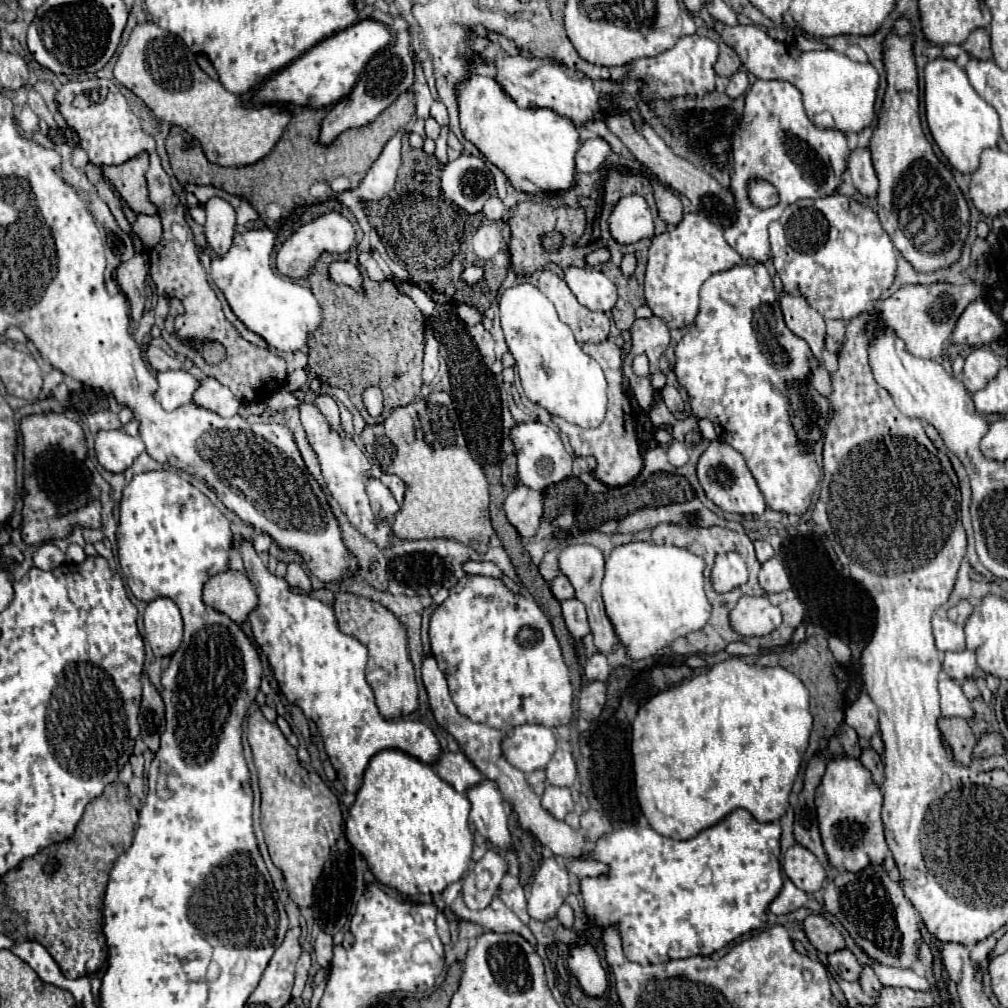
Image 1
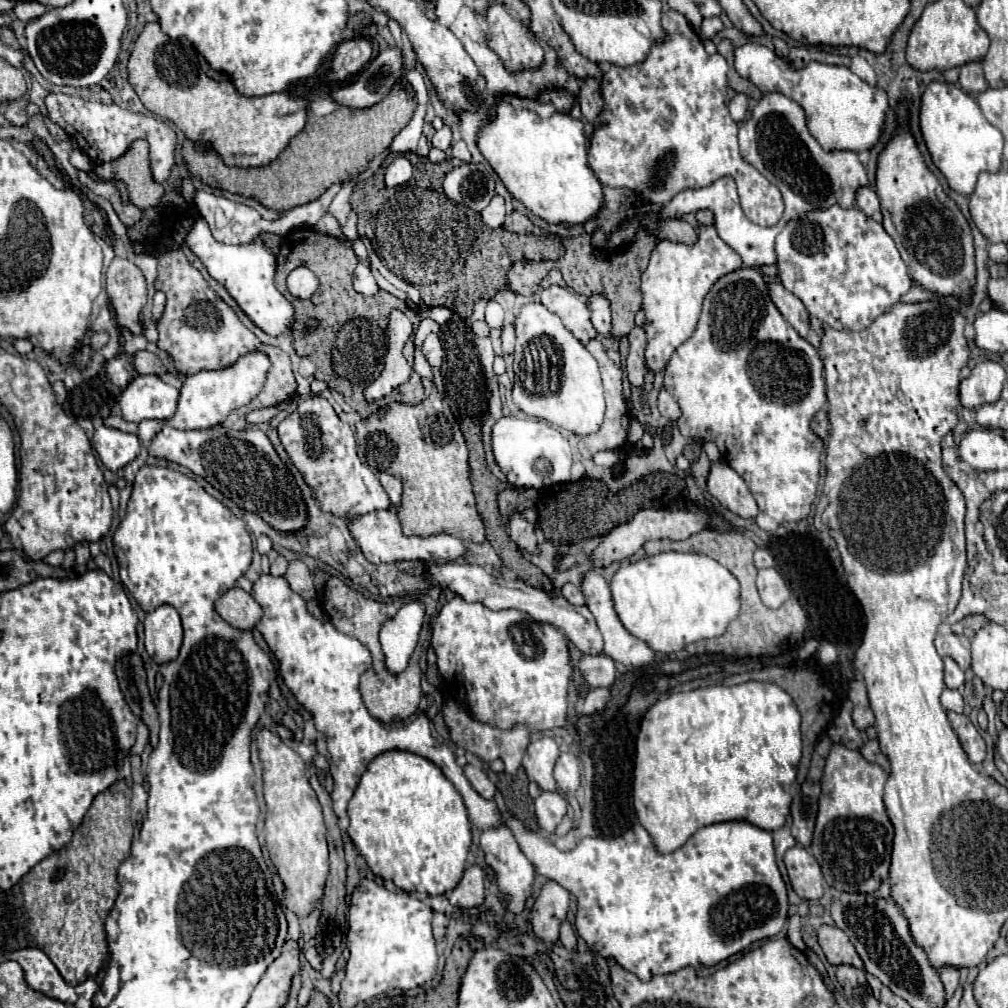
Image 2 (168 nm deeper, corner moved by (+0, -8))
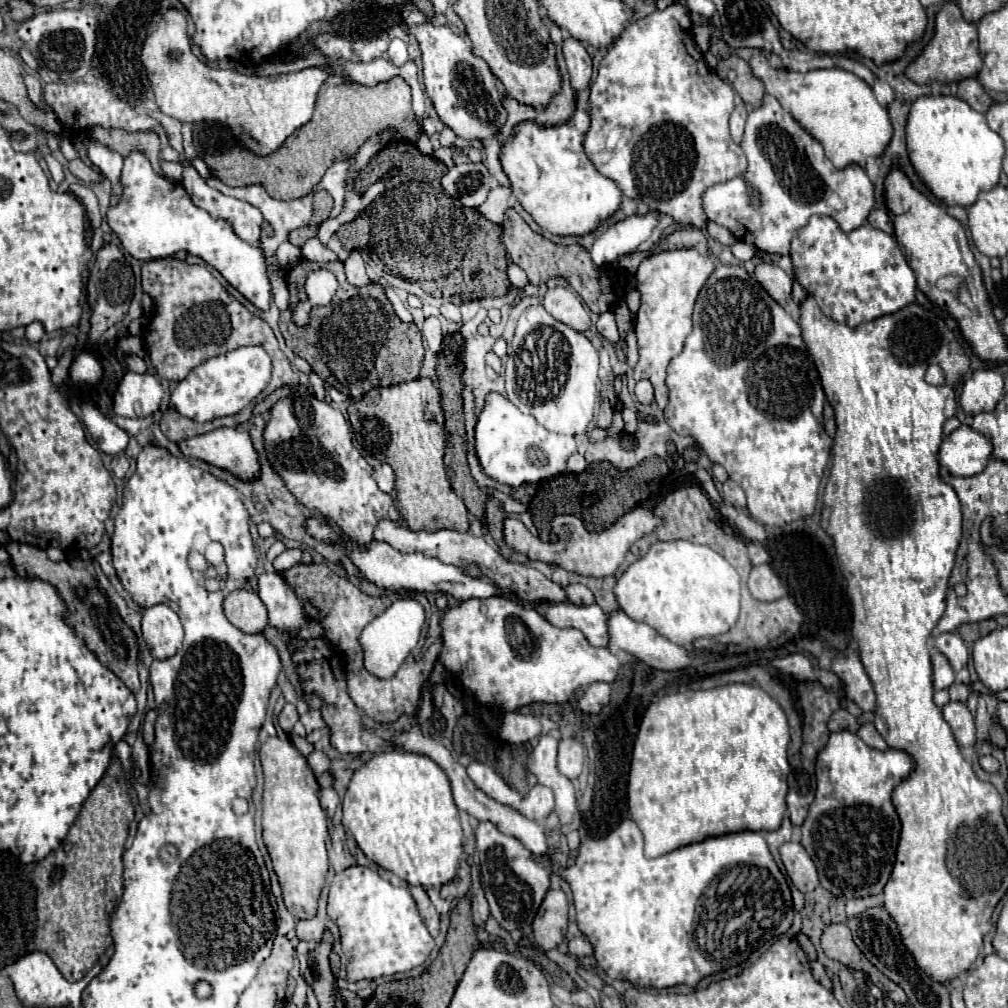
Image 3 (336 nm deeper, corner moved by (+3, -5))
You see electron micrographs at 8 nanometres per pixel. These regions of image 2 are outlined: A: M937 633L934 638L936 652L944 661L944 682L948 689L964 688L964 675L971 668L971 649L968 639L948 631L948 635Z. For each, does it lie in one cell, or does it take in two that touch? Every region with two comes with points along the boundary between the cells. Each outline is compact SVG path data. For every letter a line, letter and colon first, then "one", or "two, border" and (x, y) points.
A: two, border (943, 658), (949, 656), (966, 672)

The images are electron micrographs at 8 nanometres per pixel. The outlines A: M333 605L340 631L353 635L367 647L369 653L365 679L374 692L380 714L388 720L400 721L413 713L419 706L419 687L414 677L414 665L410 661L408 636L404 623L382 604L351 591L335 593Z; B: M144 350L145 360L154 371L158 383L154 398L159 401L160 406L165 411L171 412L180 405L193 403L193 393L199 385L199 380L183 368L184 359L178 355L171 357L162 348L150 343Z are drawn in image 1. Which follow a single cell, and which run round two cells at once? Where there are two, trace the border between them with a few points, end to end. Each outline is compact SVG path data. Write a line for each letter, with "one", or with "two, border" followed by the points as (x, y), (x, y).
A: one
B: two, border (182, 368), (168, 370), (154, 373)

